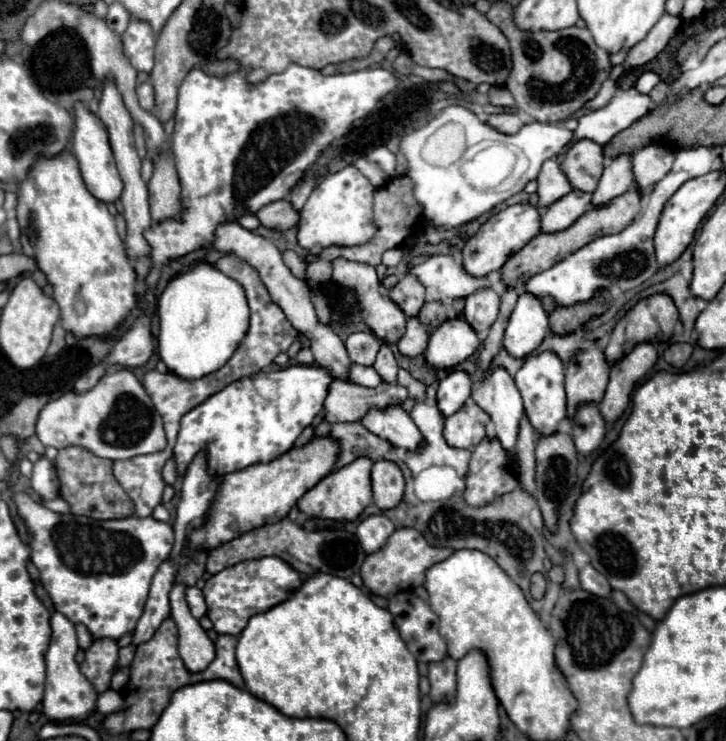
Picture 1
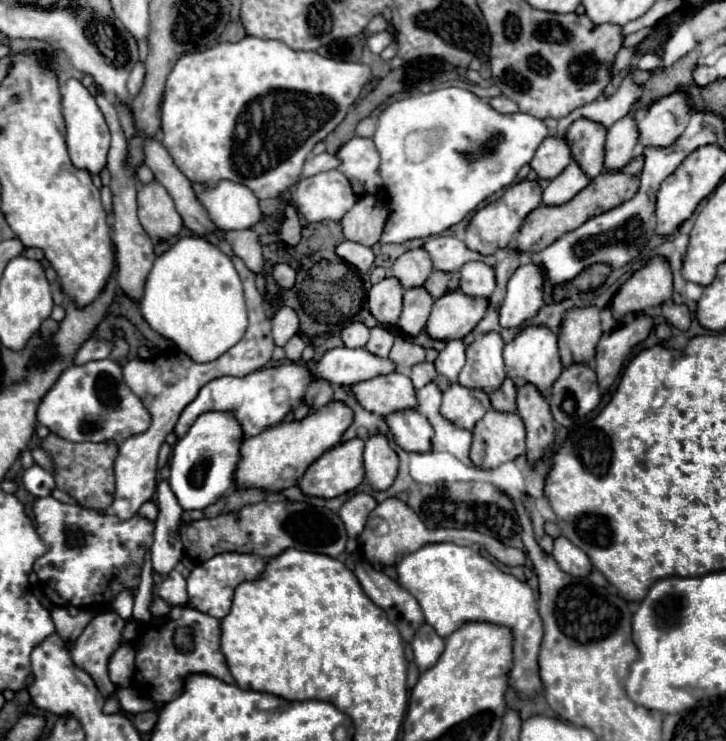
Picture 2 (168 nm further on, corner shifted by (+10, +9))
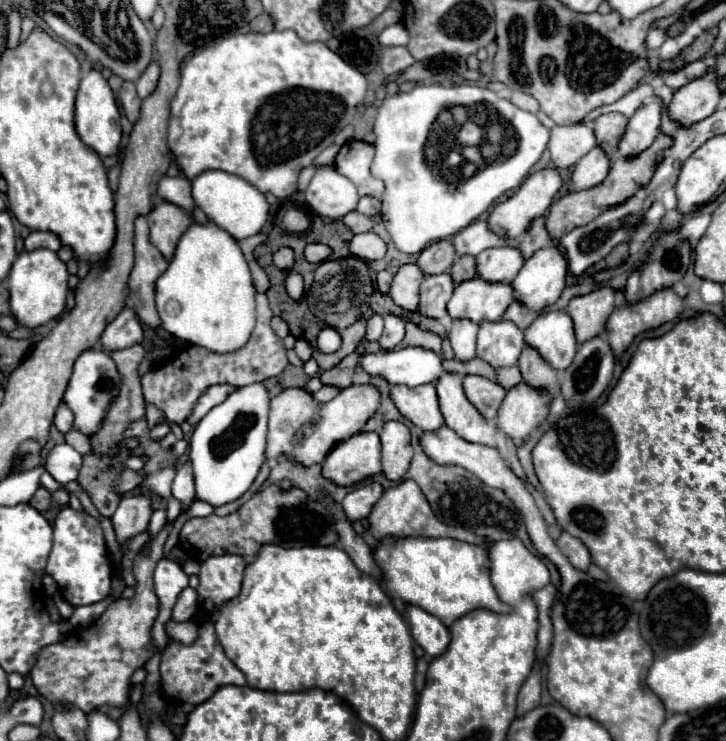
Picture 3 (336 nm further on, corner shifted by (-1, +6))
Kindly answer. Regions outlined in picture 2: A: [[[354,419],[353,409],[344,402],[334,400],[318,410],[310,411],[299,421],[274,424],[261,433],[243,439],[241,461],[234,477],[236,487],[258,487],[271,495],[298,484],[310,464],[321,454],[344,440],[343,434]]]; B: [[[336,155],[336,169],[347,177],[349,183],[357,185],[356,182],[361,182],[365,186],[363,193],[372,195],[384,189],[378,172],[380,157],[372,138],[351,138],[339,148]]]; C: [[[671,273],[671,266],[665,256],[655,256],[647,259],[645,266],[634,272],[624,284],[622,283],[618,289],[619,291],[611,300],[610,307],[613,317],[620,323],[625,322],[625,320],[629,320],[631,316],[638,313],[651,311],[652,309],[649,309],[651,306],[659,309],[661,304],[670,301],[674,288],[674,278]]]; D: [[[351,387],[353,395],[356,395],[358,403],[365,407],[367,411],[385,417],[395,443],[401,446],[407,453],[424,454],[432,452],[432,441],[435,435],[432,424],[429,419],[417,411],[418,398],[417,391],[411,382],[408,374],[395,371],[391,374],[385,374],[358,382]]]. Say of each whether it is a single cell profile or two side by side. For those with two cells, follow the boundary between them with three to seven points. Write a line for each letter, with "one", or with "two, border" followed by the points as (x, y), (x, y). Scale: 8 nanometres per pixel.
A: one
B: one
C: one
D: two, border (416, 409), (393, 411), (384, 416)

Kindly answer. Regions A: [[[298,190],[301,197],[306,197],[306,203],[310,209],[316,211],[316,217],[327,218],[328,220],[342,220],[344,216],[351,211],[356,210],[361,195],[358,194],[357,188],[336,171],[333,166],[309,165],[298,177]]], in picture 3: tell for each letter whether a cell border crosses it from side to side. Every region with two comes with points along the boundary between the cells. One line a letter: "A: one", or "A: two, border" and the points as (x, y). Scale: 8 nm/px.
A: two, border (319, 167), (309, 180), (301, 193)

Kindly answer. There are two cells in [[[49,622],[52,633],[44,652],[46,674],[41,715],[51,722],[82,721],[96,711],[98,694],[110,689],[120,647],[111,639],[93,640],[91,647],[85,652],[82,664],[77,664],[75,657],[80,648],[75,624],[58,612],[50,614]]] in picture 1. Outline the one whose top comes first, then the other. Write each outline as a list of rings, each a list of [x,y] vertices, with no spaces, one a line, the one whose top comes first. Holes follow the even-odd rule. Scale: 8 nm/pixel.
[[[58,612],[50,614],[49,622],[52,633],[44,652],[46,674],[41,715],[51,722],[82,721],[96,711],[98,693],[81,673],[80,664],[75,662],[76,654],[80,650],[76,626],[66,615]]]
[[[98,639],[93,640],[91,647],[85,652],[80,670],[98,694],[110,689],[119,649],[116,641]]]

